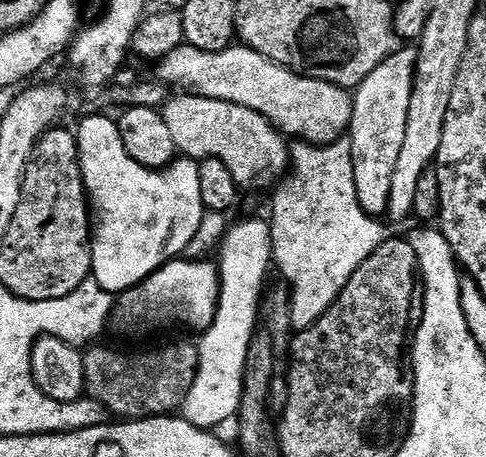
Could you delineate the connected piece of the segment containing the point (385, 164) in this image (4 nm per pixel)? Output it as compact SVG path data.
M403 46L391 53L361 82L353 92L353 114L349 143L353 158L353 182L357 186L357 202L368 217L383 216L389 206L389 189L393 187L393 169L405 142L405 122L409 118L409 98L415 85L416 49Z

